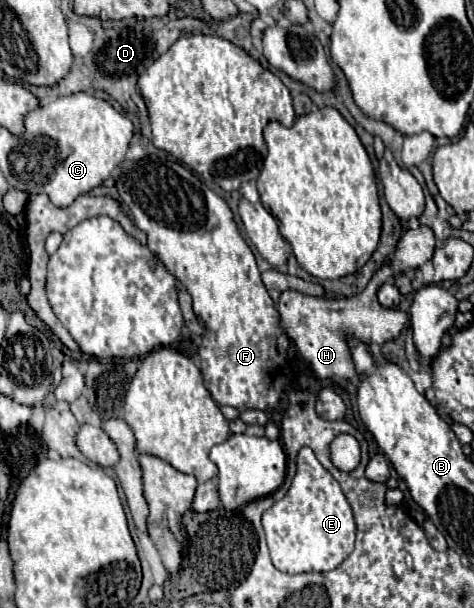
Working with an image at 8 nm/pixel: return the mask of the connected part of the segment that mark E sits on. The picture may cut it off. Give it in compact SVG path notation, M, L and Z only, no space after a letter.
M311 448L299 450L297 474L289 492L263 514L263 528L273 566L287 574L327 572L353 550L355 522L339 482L321 466Z

